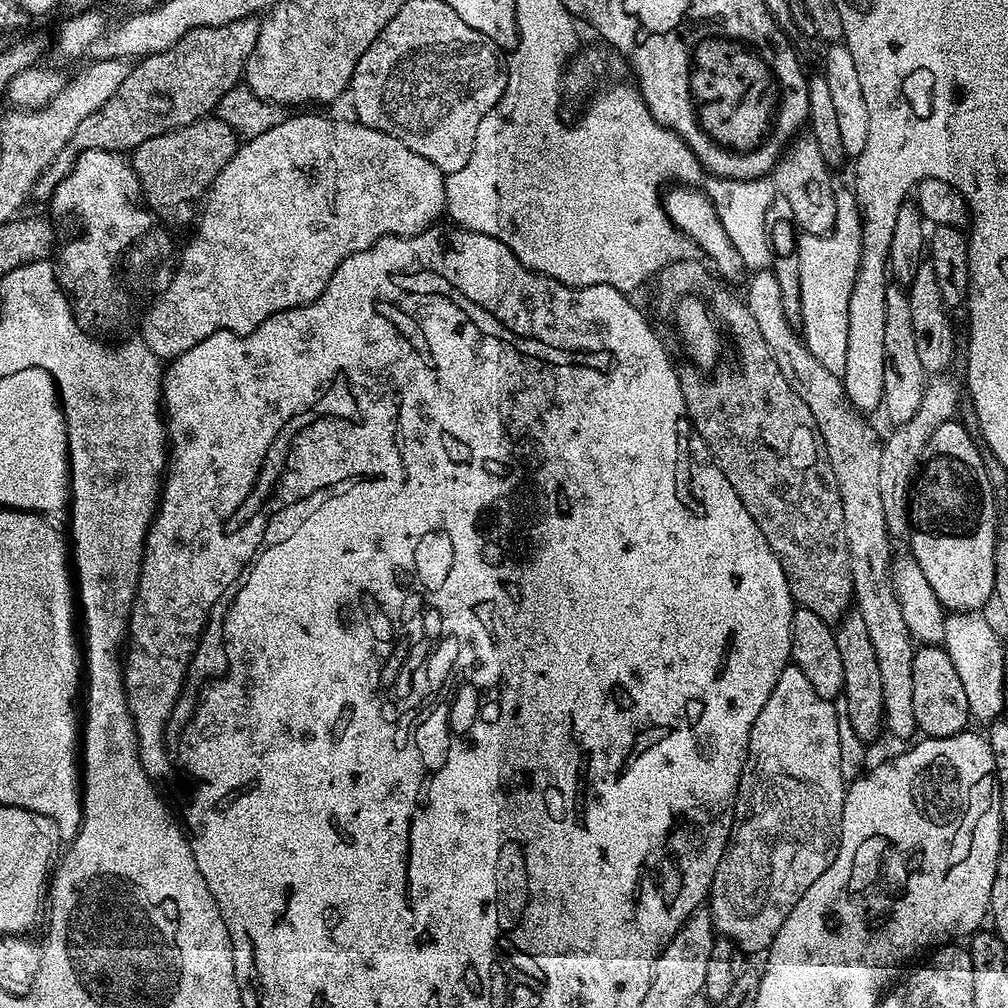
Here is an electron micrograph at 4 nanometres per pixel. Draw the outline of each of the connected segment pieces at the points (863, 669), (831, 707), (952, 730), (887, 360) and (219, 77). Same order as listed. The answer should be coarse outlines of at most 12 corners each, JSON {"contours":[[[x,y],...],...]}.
{"contours":[[[866,622],[835,625],[844,675],[843,711],[854,734],[884,728],[882,673]],[[789,663],[750,730],[712,925],[772,947],[840,849],[838,708]],[[942,646],[914,654],[914,718],[925,737],[969,727],[966,690]],[[884,292],[882,412],[910,422],[926,373],[914,343],[910,298]],[[255,15],[133,63],[40,175],[47,201],[86,150],[128,154],[204,119],[241,83]]]}

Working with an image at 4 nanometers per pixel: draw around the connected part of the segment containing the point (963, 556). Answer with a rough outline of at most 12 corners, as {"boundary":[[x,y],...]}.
{"boundary":[[963,423],[910,493],[910,554],[949,613],[996,591],[998,501]]}

